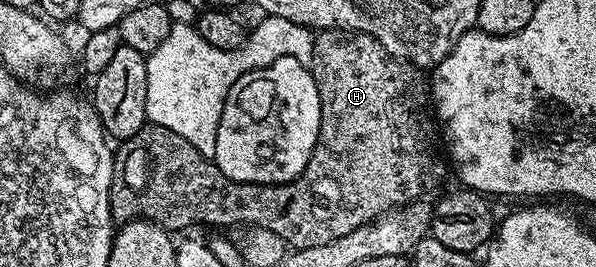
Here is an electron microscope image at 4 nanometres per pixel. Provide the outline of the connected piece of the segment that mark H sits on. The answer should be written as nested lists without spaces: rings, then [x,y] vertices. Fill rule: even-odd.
[[[323,31],[314,38],[314,42],[315,46],[313,47],[309,68],[313,79],[317,83],[319,98],[323,104],[321,107],[321,127],[319,128],[319,138],[315,144],[313,155],[309,159],[305,171],[301,171],[299,177],[293,181],[288,181],[285,185],[254,185],[253,183],[234,181],[226,177],[217,168],[212,158],[201,155],[201,151],[197,151],[197,147],[193,147],[193,143],[181,139],[181,135],[177,135],[177,131],[169,131],[169,127],[148,123],[144,125],[141,131],[137,131],[137,135],[133,135],[129,140],[122,142],[118,146],[119,149],[114,150],[115,166],[113,167],[113,179],[111,180],[112,222],[120,227],[126,225],[129,221],[163,219],[166,213],[171,213],[175,209],[175,193],[183,193],[183,221],[185,224],[245,225],[244,227],[268,229],[273,235],[277,235],[285,241],[292,250],[297,250],[320,246],[323,243],[332,243],[333,240],[340,239],[343,235],[349,235],[351,231],[357,230],[362,225],[379,220],[384,214],[390,213],[400,206],[407,206],[413,201],[426,198],[428,196],[426,193],[430,189],[435,189],[442,183],[447,169],[449,173],[449,165],[445,157],[445,162],[443,162],[443,157],[439,154],[439,141],[435,138],[436,122],[433,120],[433,113],[429,108],[429,81],[424,70],[420,69],[418,65],[410,65],[407,61],[400,61],[398,57],[391,56],[391,53],[385,51],[385,47],[381,47],[381,43],[377,43],[377,39],[373,39],[373,35],[368,33]]]

